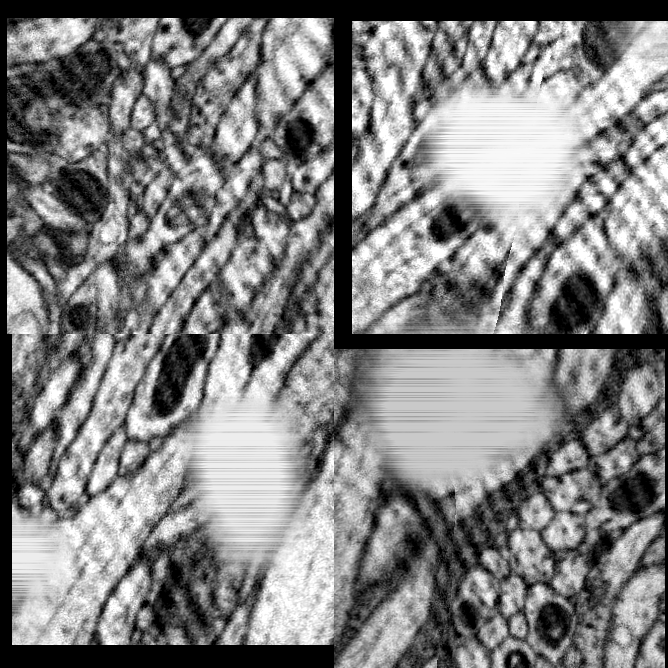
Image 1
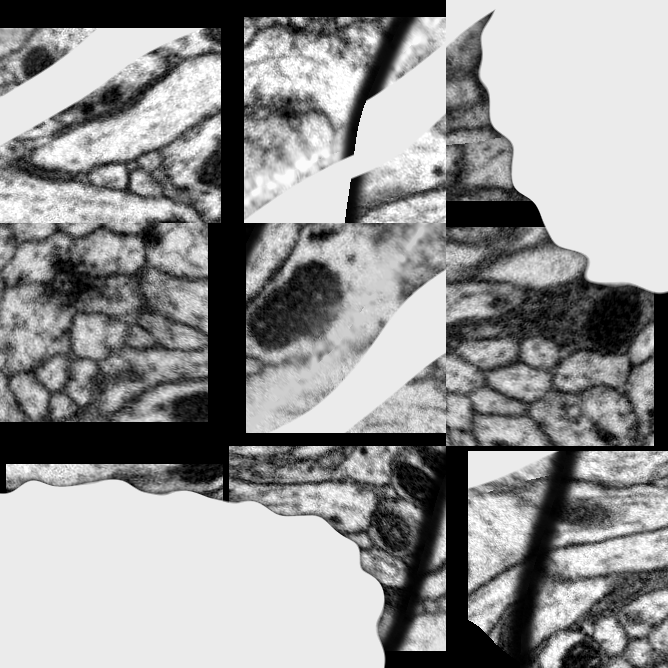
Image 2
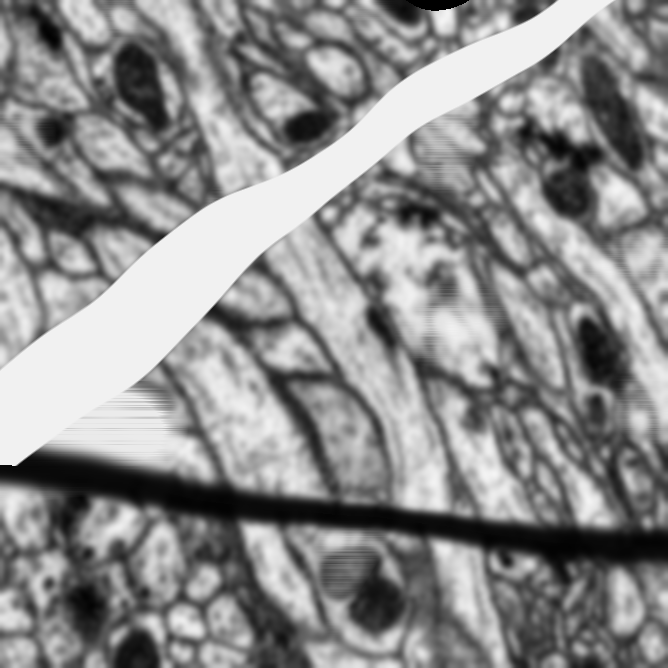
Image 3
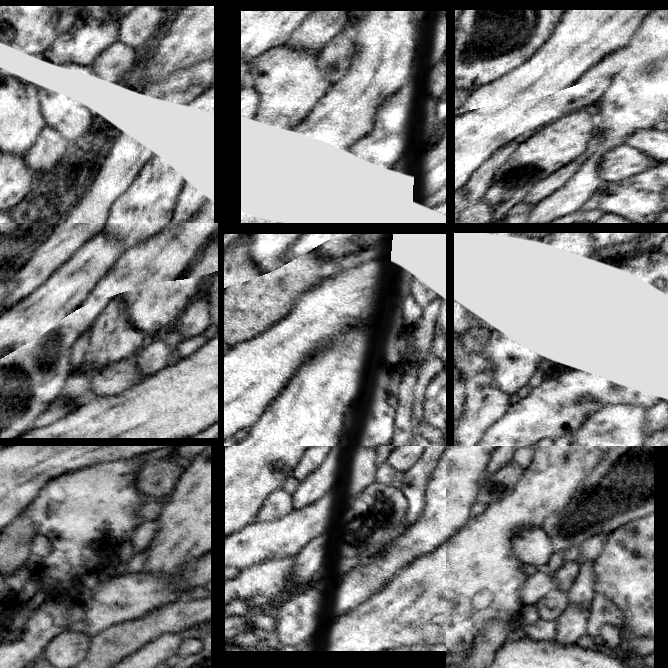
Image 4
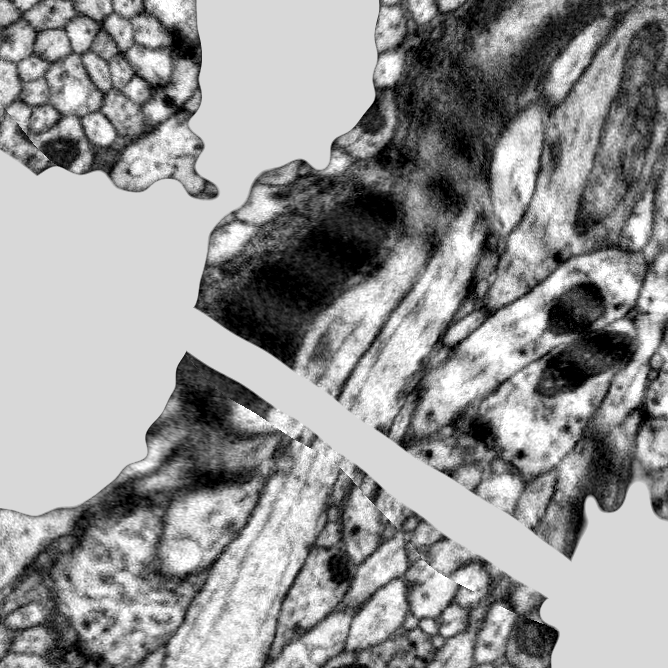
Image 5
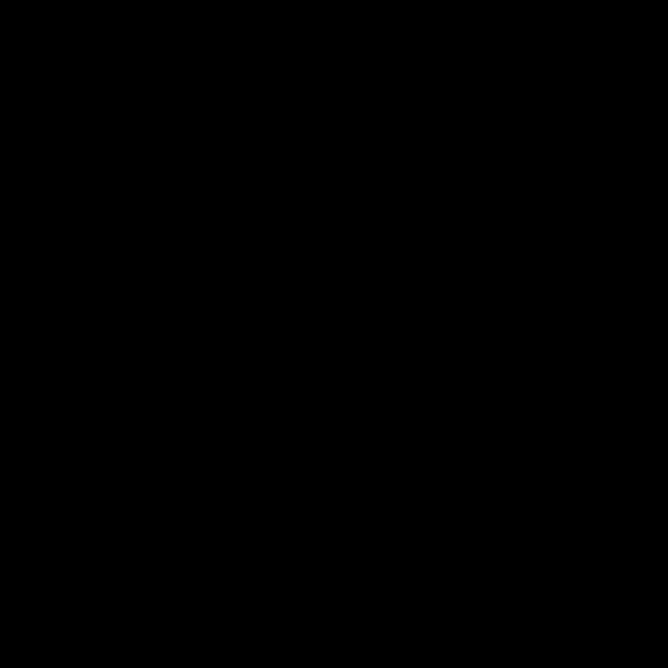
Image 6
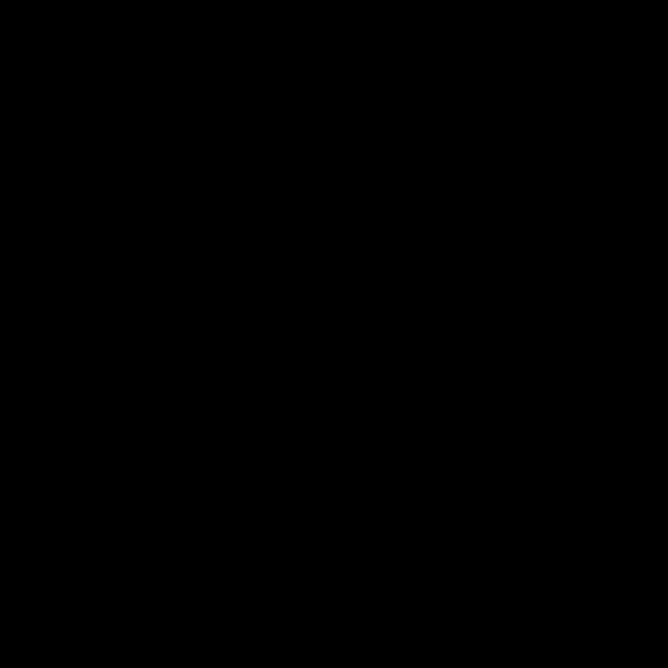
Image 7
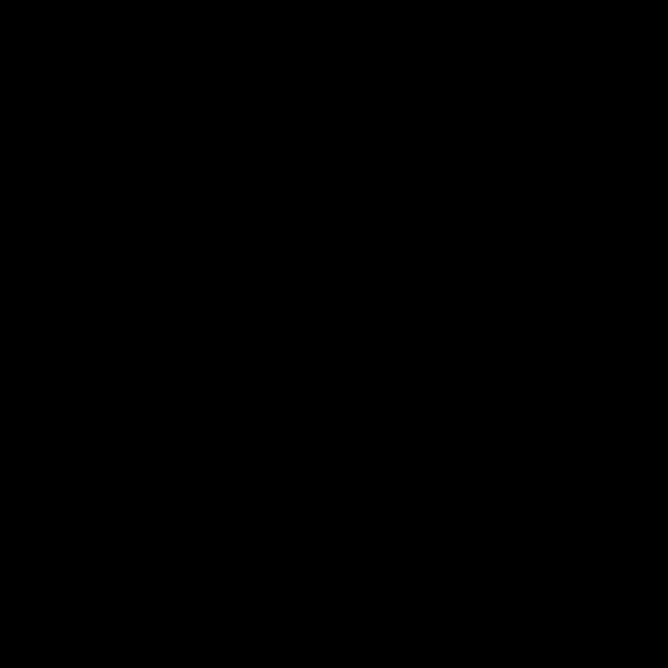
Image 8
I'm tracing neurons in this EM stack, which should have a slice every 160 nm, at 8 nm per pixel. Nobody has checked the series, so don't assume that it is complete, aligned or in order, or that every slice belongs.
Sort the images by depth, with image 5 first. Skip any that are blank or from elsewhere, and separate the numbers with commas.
5, 1, 3, 4, 2

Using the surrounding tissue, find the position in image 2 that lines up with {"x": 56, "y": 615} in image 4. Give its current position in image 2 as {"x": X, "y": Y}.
{"x": 261, "y": 65}

